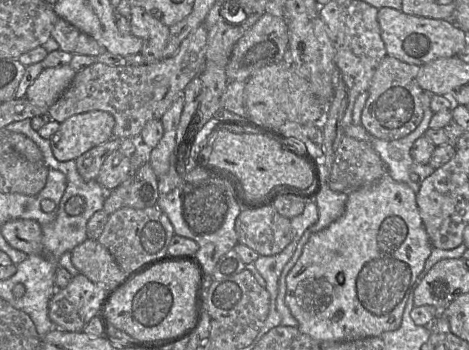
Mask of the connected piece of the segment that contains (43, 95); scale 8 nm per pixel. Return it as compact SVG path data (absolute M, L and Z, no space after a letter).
M70 65L44 68L29 86L26 98L40 107L50 107L67 89L77 72Z

